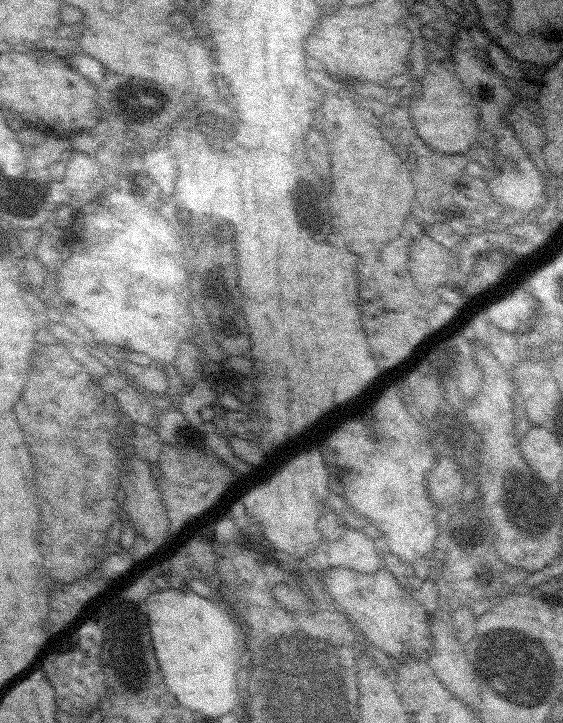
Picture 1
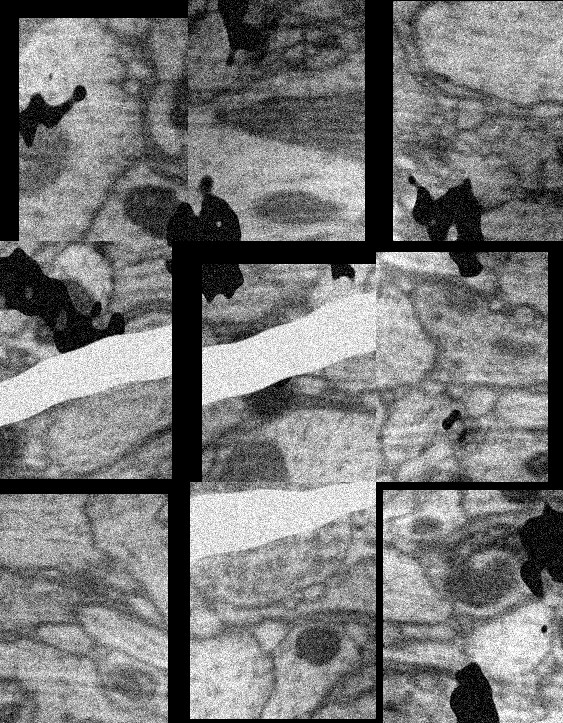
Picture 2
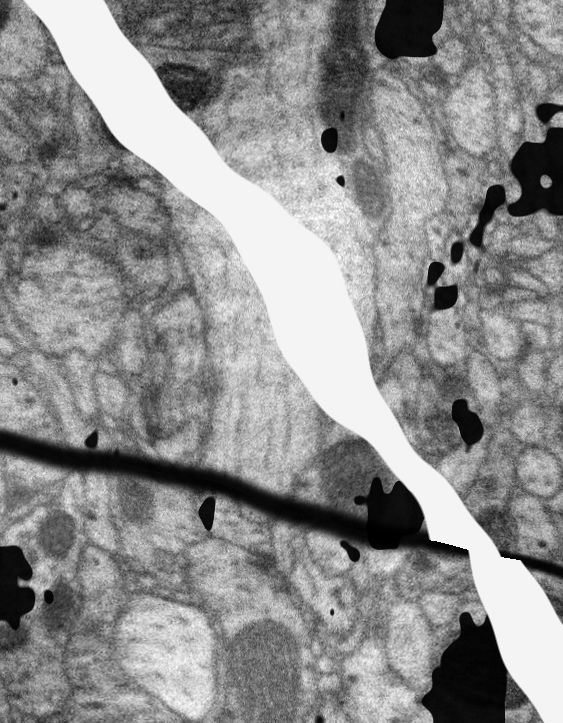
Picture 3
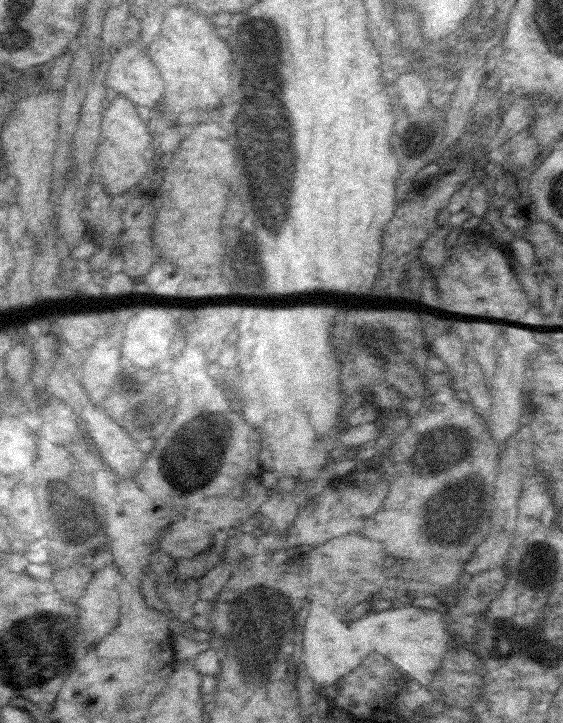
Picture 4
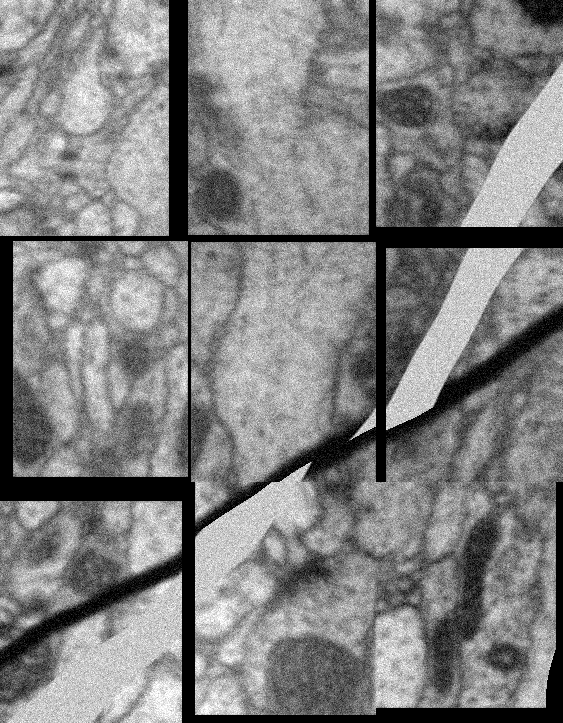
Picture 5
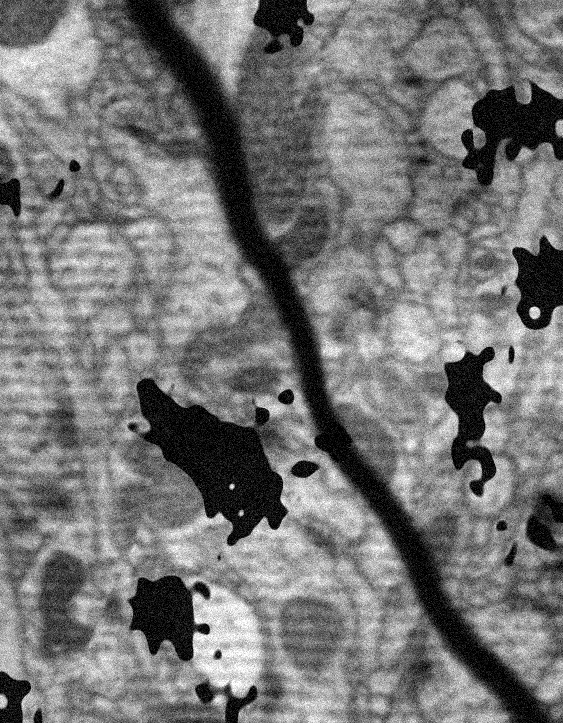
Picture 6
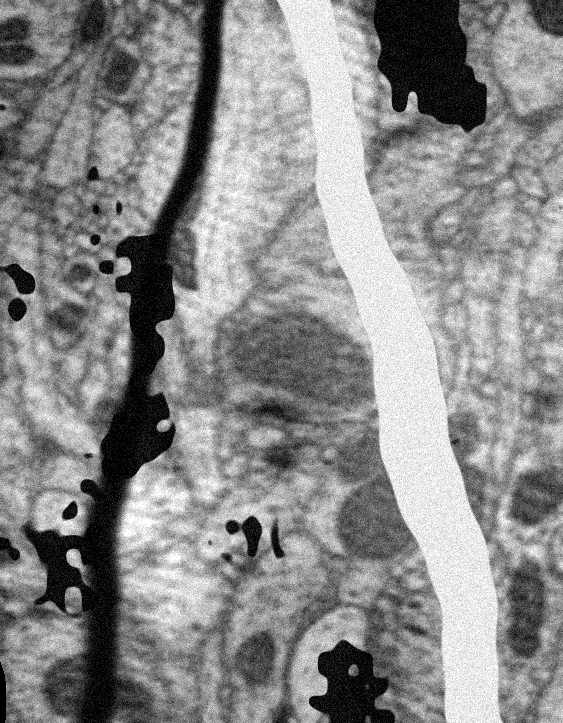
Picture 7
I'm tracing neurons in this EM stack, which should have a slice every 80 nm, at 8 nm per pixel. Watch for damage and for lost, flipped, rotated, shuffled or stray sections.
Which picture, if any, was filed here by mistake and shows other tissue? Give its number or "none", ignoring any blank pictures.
2

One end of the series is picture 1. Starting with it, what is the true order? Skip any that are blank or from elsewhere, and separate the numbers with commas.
1, 5, 3, 4, 6, 7

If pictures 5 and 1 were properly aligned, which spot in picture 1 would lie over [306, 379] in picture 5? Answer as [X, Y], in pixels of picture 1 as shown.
[291, 392]

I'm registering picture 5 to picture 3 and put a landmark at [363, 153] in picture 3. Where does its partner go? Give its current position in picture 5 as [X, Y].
[212, 169]

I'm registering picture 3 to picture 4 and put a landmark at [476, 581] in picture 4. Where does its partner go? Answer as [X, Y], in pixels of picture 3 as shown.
[102, 559]

